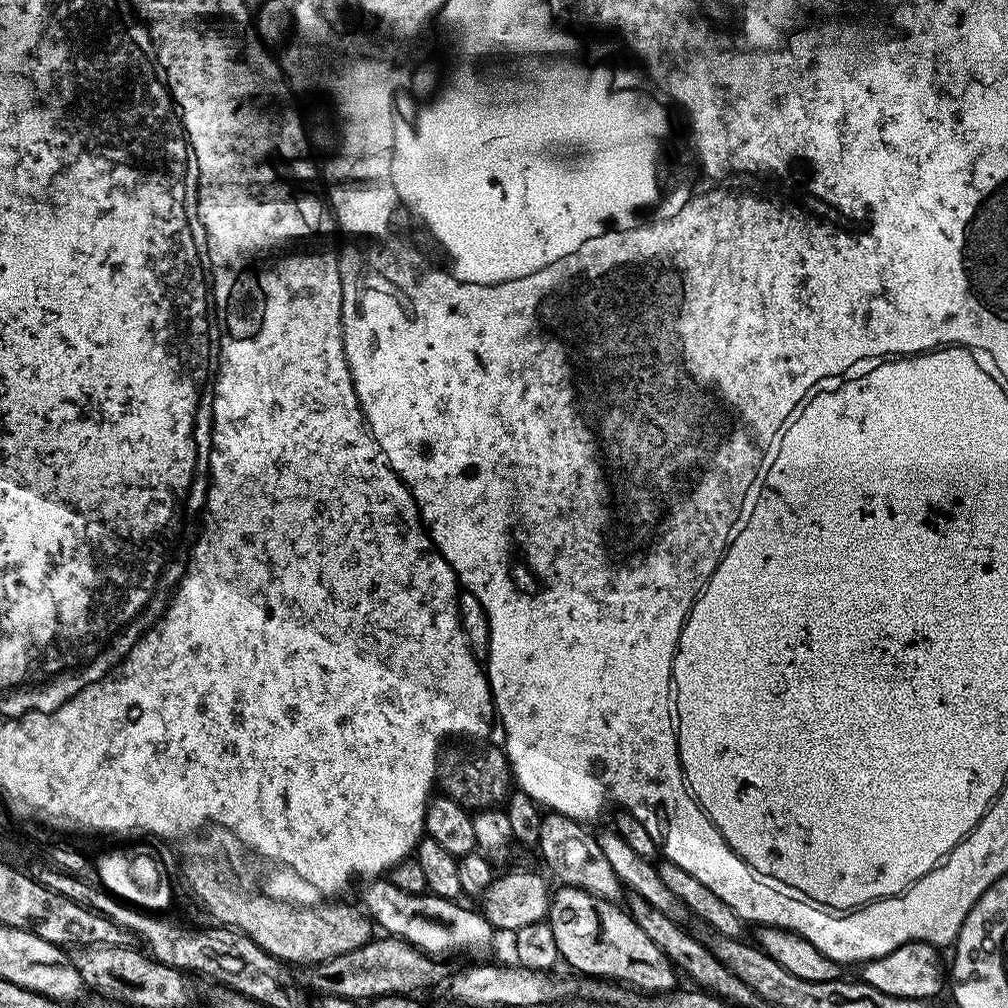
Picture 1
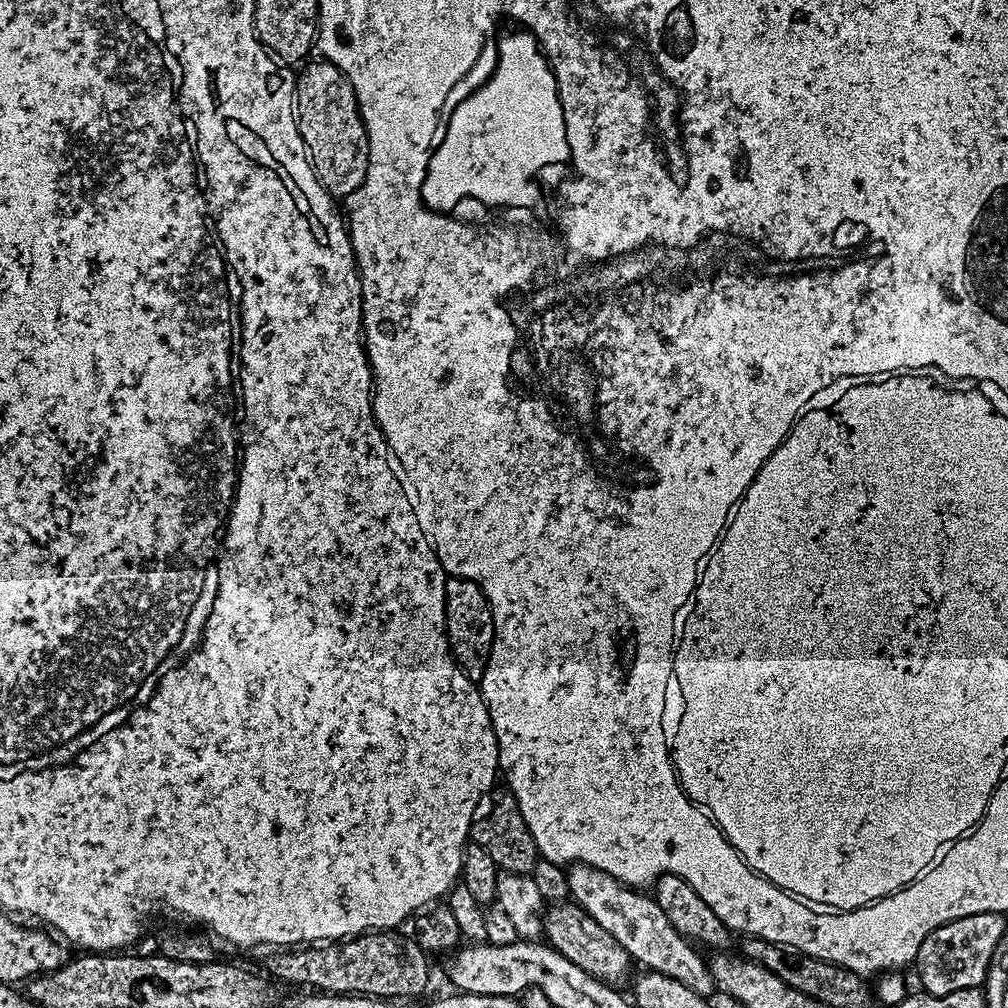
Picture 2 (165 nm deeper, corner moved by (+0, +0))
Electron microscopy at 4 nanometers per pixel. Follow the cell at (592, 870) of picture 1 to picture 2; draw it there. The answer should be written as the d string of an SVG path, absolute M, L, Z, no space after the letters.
M588 864L571 865L567 875L570 898L604 930L609 931L635 963L644 964L642 966L649 971L666 974L682 982L682 986L690 986L690 990L699 996L711 997L714 992L713 978L705 957L700 957L695 952L697 949L682 934L678 934L651 895L629 888L610 873Z

